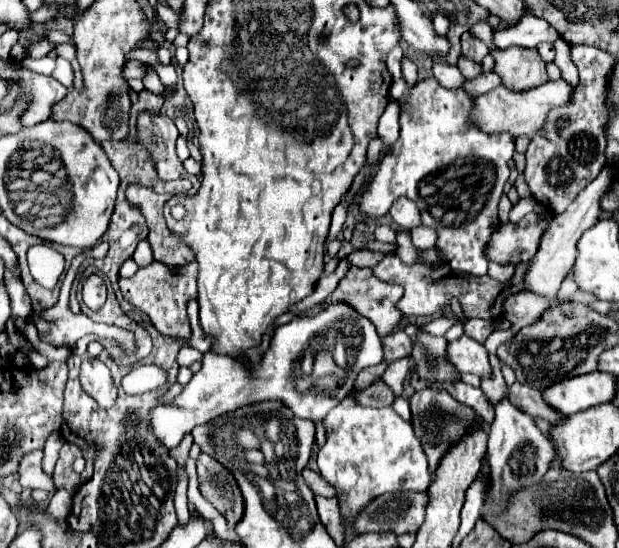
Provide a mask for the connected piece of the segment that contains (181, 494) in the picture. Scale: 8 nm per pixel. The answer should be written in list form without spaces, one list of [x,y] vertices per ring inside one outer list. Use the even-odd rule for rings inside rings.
[[[178,466],[177,479],[177,487],[174,494],[174,506],[178,522],[184,525],[189,521],[191,514],[188,507],[187,497],[188,475],[183,466]]]

